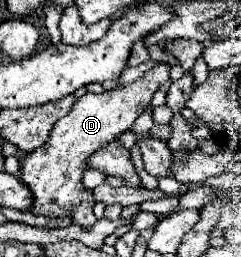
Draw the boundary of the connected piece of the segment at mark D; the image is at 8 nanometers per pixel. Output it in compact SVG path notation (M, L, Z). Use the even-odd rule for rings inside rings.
M160 62L132 84L124 84L114 90L106 90L102 94L80 96L74 102L70 114L60 118L52 126L48 140L38 150L34 150L26 160L22 160L22 180L24 184L28 184L28 188L34 194L32 212L36 216L54 216L54 218L70 216L74 224L80 224L80 226L96 224L96 216L92 214L90 190L86 190L80 184L80 178L86 170L84 166L86 158L100 146L108 144L110 140L118 138L122 132L130 130L132 124L134 124L133 131L137 139L148 135L154 125L153 106L150 106L152 96L168 80L170 80L170 64ZM72 208L74 208L74 214L70 214Z

